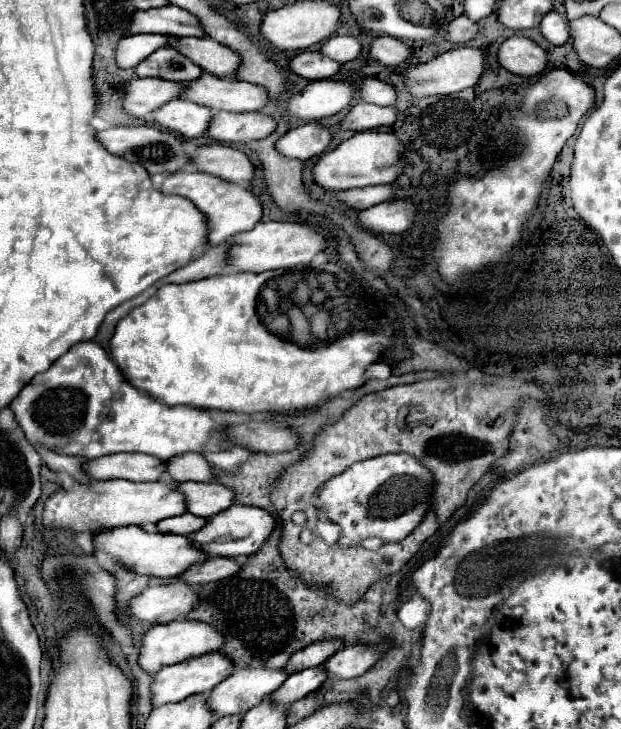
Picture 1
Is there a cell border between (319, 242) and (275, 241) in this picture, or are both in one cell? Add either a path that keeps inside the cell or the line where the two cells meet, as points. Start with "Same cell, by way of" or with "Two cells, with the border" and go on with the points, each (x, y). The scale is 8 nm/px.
Same cell, by way of (282, 243)

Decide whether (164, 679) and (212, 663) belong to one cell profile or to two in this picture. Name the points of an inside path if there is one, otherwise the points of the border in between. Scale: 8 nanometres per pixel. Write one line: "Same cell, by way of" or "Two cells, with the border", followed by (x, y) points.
Same cell, by way of (187, 672)

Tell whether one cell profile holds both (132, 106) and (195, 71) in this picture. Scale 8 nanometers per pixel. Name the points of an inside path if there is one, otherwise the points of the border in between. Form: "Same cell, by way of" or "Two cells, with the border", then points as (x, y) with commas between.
Two cells, with the border (135, 76), (139, 78), (159, 77), (163, 78), (163, 80), (170, 80), (171, 82), (184, 83)

